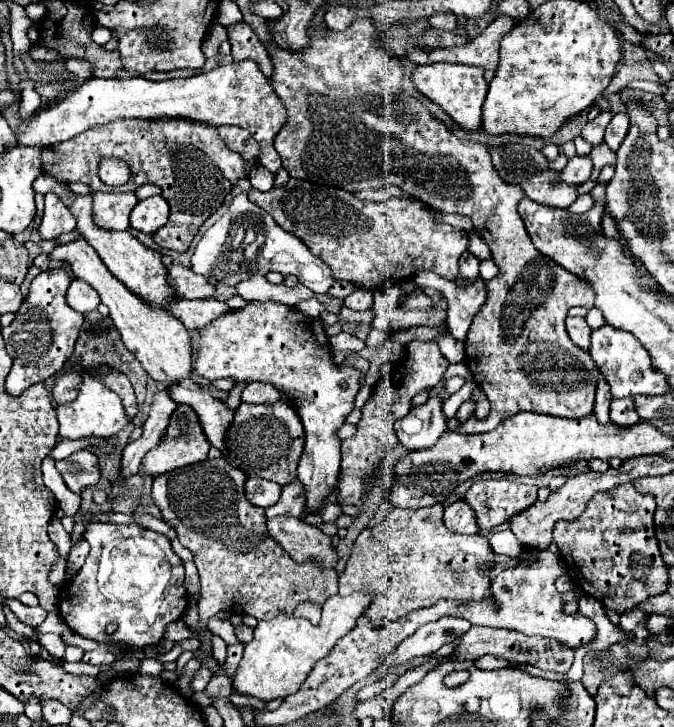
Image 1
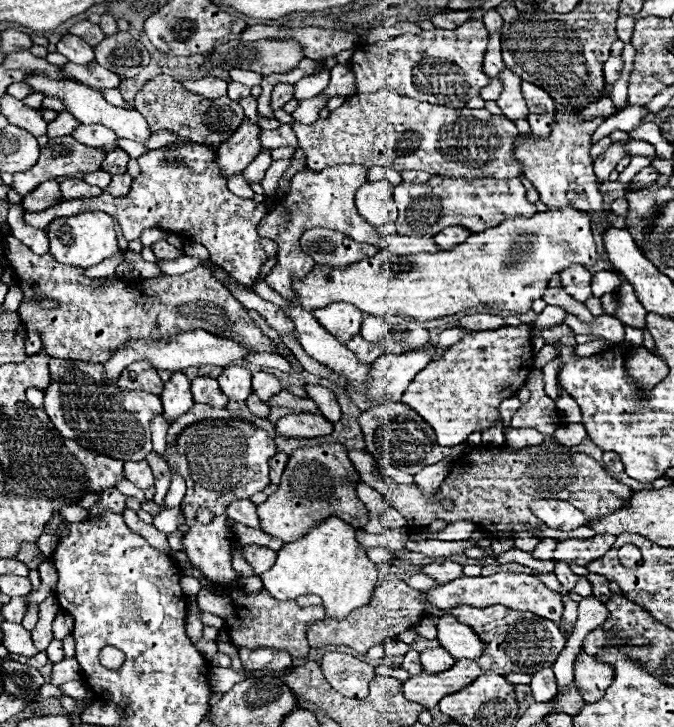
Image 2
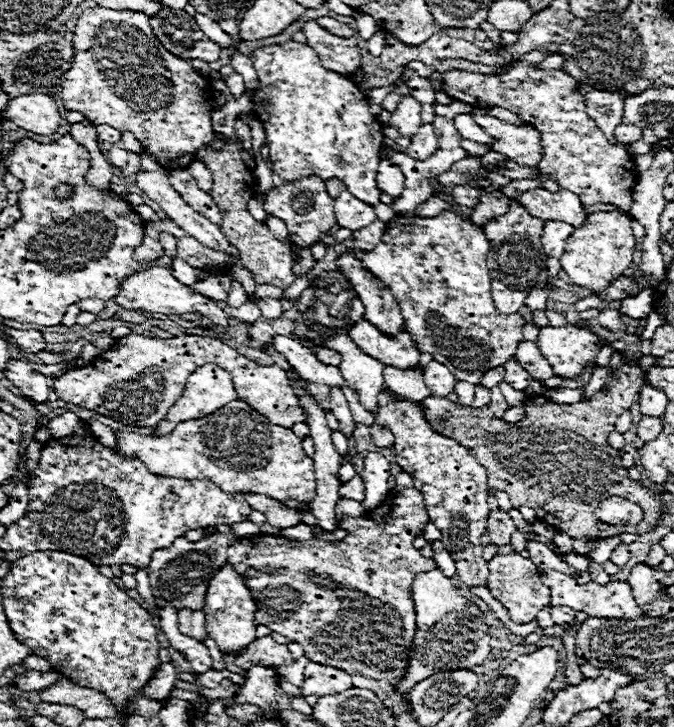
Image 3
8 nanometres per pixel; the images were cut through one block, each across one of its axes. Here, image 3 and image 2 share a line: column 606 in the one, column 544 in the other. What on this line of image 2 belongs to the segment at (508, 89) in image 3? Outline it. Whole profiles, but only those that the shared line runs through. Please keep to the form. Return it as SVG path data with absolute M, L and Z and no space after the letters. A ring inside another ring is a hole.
M558 108L552 132L544 140L538 140L536 136L524 140L522 136L518 136L514 140L516 158L524 164L522 176L534 184L534 188L540 192L540 200L550 210L572 206L576 210L588 212L590 220L594 224L600 224L604 220L604 202L598 184L594 180L596 176L590 162L590 146L592 146L592 134L604 122L604 118L582 122L576 114L578 114L576 108Z

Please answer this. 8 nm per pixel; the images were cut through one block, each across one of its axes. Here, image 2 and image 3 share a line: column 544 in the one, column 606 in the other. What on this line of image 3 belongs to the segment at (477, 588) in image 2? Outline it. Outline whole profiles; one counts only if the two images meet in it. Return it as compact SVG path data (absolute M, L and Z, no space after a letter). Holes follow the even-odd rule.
M556 570L542 574L542 582L548 584L548 588L552 592L552 598L550 598L552 606L570 606L570 608L574 608L578 612L586 612L588 616L594 616L594 618L618 618L618 620L644 618L644 612L636 604L628 582L610 582L606 586L598 586L598 584L590 582L586 586L580 586L570 576L556 572Z

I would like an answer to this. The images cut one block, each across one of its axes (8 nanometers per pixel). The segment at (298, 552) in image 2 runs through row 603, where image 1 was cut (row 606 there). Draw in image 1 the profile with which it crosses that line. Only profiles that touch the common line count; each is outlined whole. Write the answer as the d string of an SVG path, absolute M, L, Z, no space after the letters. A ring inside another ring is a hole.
M366 590L350 596L330 596L324 602L324 614L318 626L310 624L306 618L296 618L294 614L286 612L278 612L278 616L270 620L260 620L254 628L254 638L244 644L244 658L236 670L232 686L246 696L256 696L266 702L298 692L302 680L310 674L314 664L328 656L336 642L356 626L356 620L372 604L372 596L374 594Z

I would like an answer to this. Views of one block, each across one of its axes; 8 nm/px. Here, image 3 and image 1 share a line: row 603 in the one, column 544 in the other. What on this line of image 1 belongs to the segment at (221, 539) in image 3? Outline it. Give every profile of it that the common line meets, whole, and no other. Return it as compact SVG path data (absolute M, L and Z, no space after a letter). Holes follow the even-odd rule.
M510 142L504 148L500 148L500 156L498 156L498 148L488 148L490 156L492 156L492 164L498 170L500 178L508 184L518 184L518 186L526 186L526 196L532 198L538 204L546 204L546 206L554 206L554 208L568 208L578 196L578 188L580 184L566 184L560 180L560 172L550 170L548 168L548 158L540 152L534 150L530 146L524 146L522 142Z

